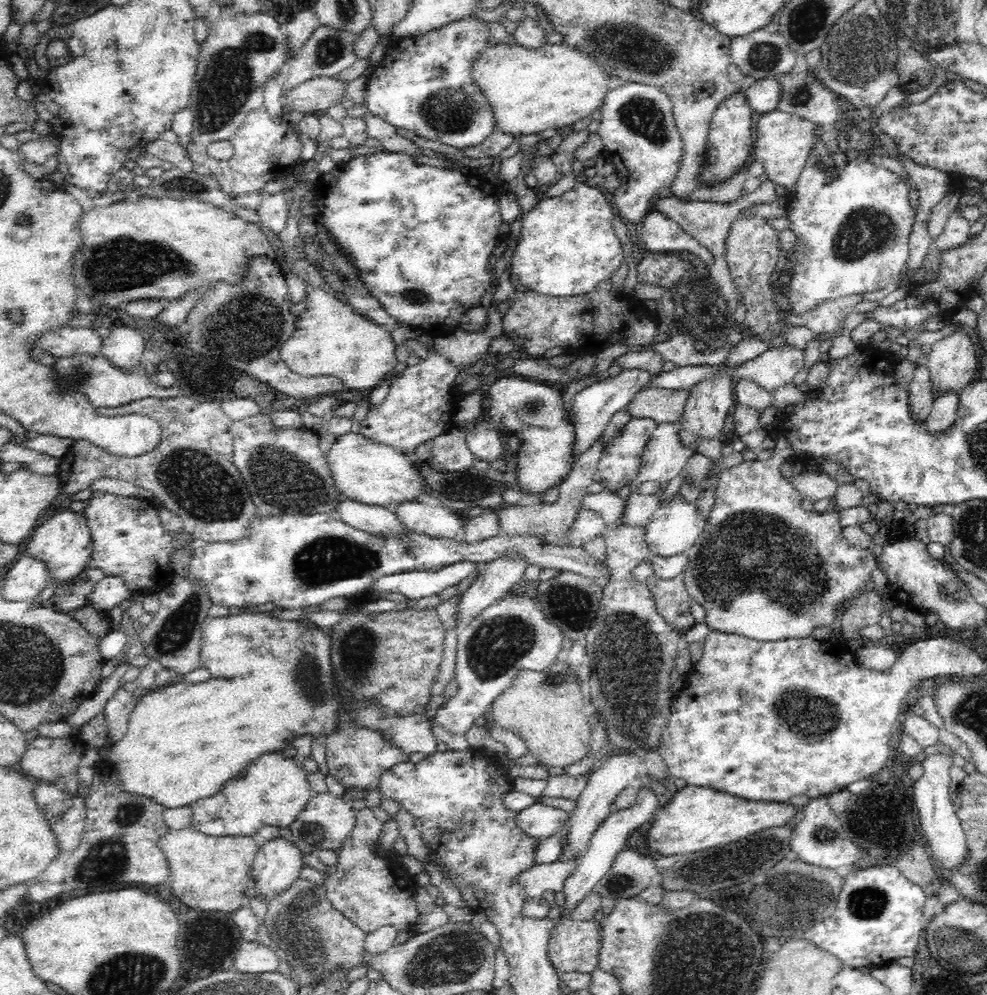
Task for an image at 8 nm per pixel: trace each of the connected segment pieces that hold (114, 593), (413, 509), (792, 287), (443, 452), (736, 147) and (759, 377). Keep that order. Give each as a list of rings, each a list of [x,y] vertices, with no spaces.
[[[108,576],[94,584],[93,590],[86,595],[85,601],[87,606],[108,614],[109,610],[130,596],[131,594],[124,586],[123,580],[117,576]]]
[[[418,499],[397,502],[391,509],[406,529],[437,537],[461,535],[460,517],[453,509],[429,506]]]
[[[860,156],[844,164],[842,172],[823,163],[808,163],[788,197],[792,202],[792,210],[788,214],[790,230],[797,234],[797,241],[786,256],[795,253],[800,241],[810,245],[810,254],[800,258],[800,266],[785,280],[790,310],[805,311],[838,295],[876,292],[898,279],[909,258],[909,236],[915,221],[915,210],[908,200],[908,186],[900,175]]]
[[[455,426],[448,433],[421,442],[413,452],[411,462],[418,459],[430,462],[448,472],[472,468],[475,456],[468,449],[465,434],[468,429]]]
[[[736,92],[728,100],[724,100],[712,115],[709,124],[708,144],[705,145],[704,155],[699,162],[699,172],[696,182],[702,187],[714,186],[730,180],[734,174],[738,174],[746,162],[748,156],[752,155],[753,142],[752,114],[745,102],[745,94]]]
[[[786,343],[780,348],[771,348],[736,371],[729,371],[736,380],[748,379],[758,382],[768,392],[784,384],[790,384],[805,364],[803,351]]]

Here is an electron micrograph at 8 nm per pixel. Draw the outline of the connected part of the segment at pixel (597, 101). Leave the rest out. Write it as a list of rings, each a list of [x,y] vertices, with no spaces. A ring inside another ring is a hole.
[[[488,42],[473,56],[469,71],[474,86],[480,89],[491,108],[494,131],[512,137],[540,134],[546,128],[558,130],[591,115],[600,109],[604,95],[610,91],[608,80],[612,80],[589,56],[563,43],[543,43],[538,48],[525,48],[514,42]]]

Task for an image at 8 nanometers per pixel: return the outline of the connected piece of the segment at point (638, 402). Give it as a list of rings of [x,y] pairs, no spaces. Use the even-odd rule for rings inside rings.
[[[646,387],[631,399],[626,411],[632,418],[650,418],[658,424],[662,422],[677,424],[678,418],[683,415],[688,393]]]

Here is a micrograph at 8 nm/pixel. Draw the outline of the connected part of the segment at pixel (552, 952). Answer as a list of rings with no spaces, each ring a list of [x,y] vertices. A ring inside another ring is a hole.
[[[562,915],[550,931],[548,961],[560,973],[592,973],[598,969],[599,934],[592,920],[576,920]]]

